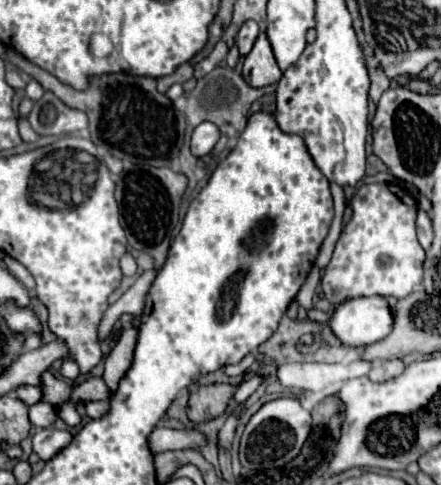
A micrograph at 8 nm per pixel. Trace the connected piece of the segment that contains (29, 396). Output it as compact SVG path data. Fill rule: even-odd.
M22 384L22 386L18 386L14 392L16 392L16 396L18 396L24 404L28 404L28 406L42 400L42 390L40 390L40 386L28 386L28 384Z

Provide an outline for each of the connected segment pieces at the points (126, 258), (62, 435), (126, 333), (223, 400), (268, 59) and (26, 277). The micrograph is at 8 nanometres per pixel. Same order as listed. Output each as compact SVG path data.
M126 252L120 258L120 268L122 268L124 276L134 276L136 274L136 260L134 260L134 256L130 252Z
M48 426L48 428L38 430L34 434L34 438L32 438L34 452L42 460L50 460L52 456L56 456L70 442L72 442L72 434L68 430L56 430L54 426Z
M128 326L122 330L118 342L114 344L112 352L106 358L106 368L104 368L104 382L112 392L116 392L120 378L126 374L126 370L132 366L134 358L134 348L138 340L138 330Z
M192 384L188 398L188 418L194 424L208 422L224 414L226 406L232 402L236 386L232 384Z
M260 32L252 52L244 58L242 76L252 88L262 88L262 86L276 84L282 78L282 72L280 72L280 68L274 60L270 42L268 42L264 32Z
M4 256L4 264L6 264L6 268L8 268L28 290L32 290L32 288L36 286L32 274L30 274L18 260L14 260L14 258L10 258L10 256Z

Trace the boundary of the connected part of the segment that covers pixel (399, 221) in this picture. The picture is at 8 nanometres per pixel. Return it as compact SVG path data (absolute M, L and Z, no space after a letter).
M362 184L350 198L352 218L344 224L332 260L324 270L322 292L330 304L356 296L404 298L424 274L424 248L416 238L418 202L398 184Z

